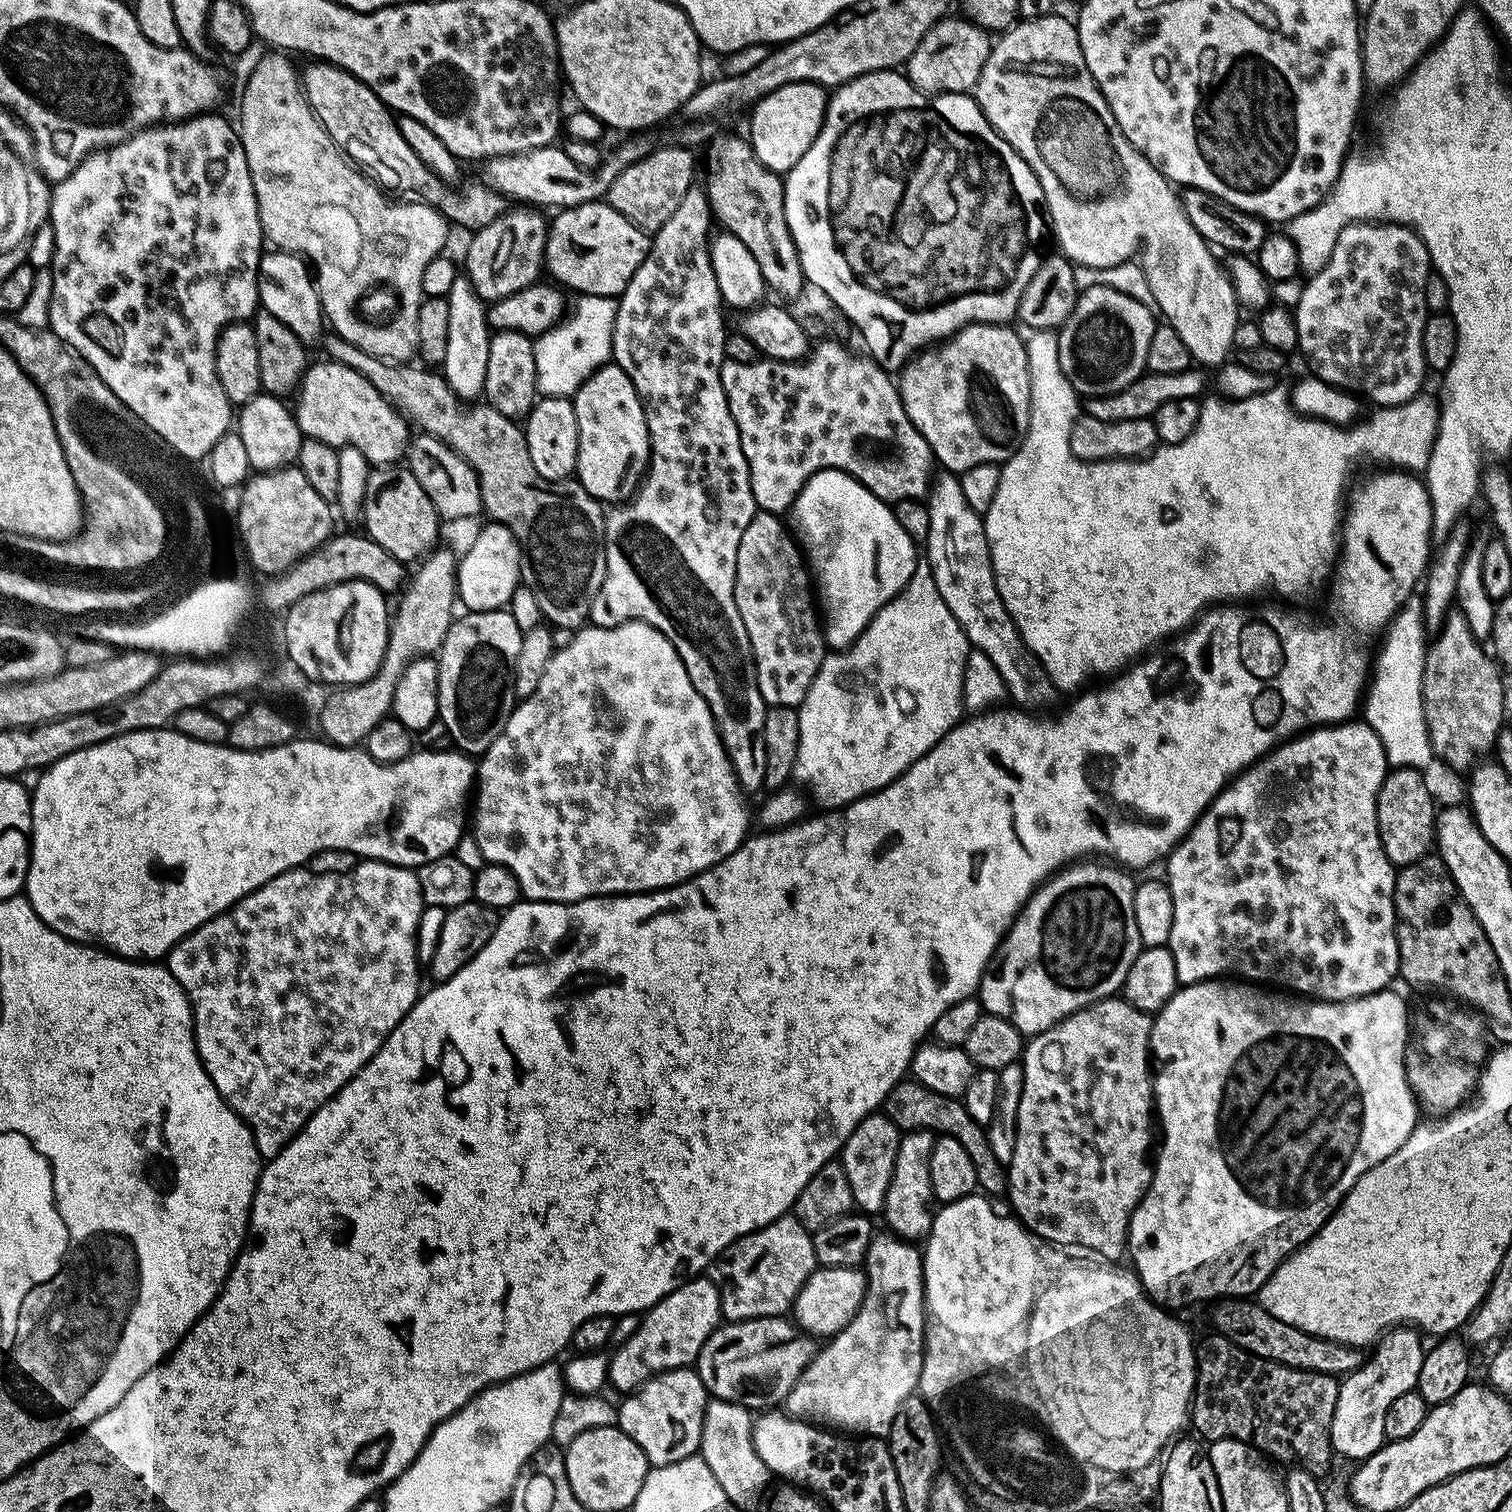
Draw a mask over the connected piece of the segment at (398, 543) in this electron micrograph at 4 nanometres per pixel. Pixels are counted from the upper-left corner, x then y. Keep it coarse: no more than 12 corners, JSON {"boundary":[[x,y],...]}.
{"boundary":[[376,466],[363,531],[396,560],[437,547],[442,518],[407,466]]}

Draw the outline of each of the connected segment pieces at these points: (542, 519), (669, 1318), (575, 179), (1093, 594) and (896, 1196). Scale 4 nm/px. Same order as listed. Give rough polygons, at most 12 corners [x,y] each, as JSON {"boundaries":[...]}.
{"boundaries":[[[335,334],[358,370],[480,479],[544,620],[579,629],[606,578],[605,509],[542,478],[524,428],[439,371]],[[701,1274],[640,1316],[611,1353],[607,1383],[635,1392],[695,1365],[722,1323]],[[628,138],[595,170],[549,146],[483,161],[509,201],[573,208],[650,151]],[[1052,330],[982,519],[1057,689],[1217,602],[1325,587],[1356,463],[1435,395],[1351,426],[1275,386],[1080,460]],[[927,1128],[905,1132],[882,1217],[887,1231],[920,1242],[932,1228]]]}

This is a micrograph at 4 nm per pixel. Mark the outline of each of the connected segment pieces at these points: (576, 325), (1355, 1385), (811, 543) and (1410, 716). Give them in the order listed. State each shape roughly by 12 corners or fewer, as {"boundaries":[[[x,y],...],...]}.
{"boundaries":[[[581,295],[535,337],[536,391],[576,391],[612,360],[617,301]],[[1385,1332],[1340,1380],[1330,1422],[1337,1457],[1384,1447],[1386,1410],[1415,1389],[1426,1344]],[[827,468],[790,517],[829,649],[910,582],[891,507]],[[1423,603],[1383,636],[1362,700],[1392,768],[1433,763]]]}

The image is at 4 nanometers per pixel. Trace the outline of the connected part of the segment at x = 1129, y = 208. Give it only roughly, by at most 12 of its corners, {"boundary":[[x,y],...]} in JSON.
{"boundary":[[1064,14],[974,89],[1059,251],[1134,257],[1197,365],[1242,319],[1177,189],[1122,134]]}

